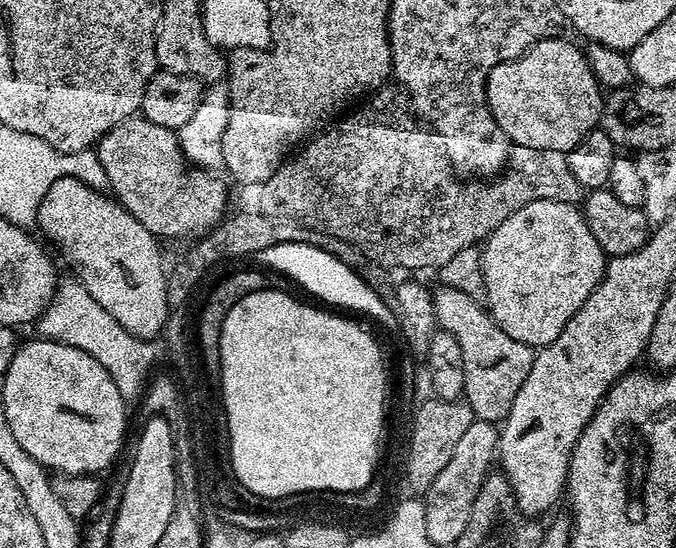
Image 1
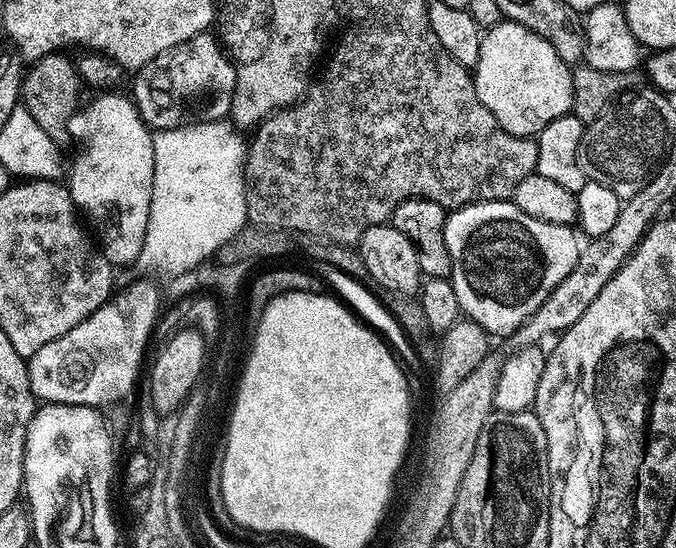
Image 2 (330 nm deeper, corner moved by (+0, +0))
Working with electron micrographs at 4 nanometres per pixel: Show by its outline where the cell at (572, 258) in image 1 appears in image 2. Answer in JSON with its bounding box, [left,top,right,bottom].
[444,200,582,338]

